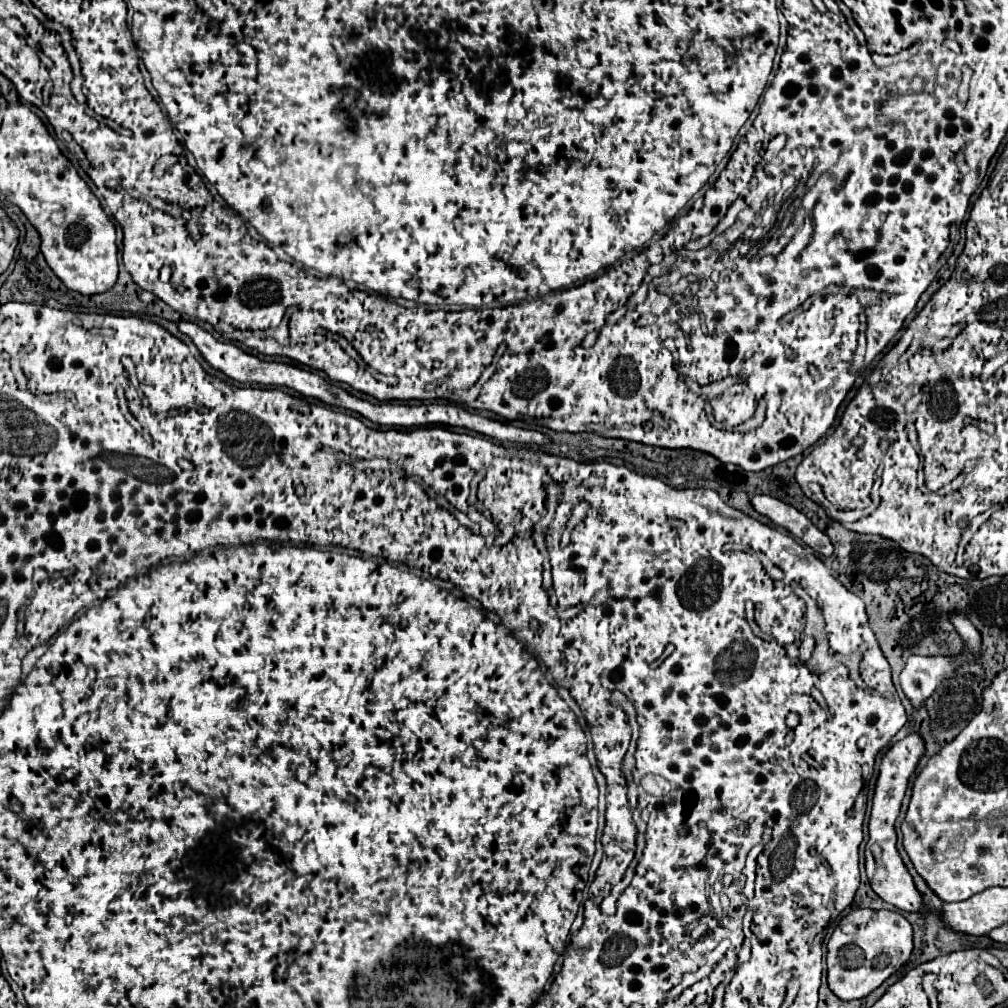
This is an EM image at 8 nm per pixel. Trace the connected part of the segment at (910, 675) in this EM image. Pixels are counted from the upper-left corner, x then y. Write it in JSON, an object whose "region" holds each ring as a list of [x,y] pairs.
{"region":[[[911,656],[899,674],[899,684],[903,694],[909,698],[913,708],[921,708],[921,704],[935,692],[935,688],[949,678],[959,660],[939,660],[939,658],[921,658]]]}

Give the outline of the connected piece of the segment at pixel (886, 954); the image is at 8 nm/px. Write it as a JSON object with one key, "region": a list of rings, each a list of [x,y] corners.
{"region":[[[851,910],[835,928],[827,942],[827,982],[839,1000],[857,1000],[879,988],[893,972],[897,972],[911,956],[913,930],[911,924],[891,910]]]}

